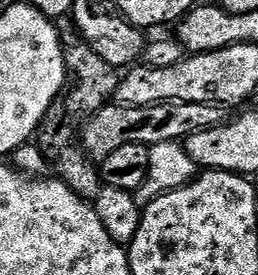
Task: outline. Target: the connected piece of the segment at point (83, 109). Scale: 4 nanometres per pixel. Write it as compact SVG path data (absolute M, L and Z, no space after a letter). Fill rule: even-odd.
M64 24L59 26L60 43L64 46L64 85L42 119L38 130L38 148L44 154L45 162L51 168L52 165L56 168L55 176L59 180L65 181L85 201L95 203L102 188L102 178L97 162L84 152L82 130L84 124L99 109L103 109L115 98L121 74L113 65L106 63L102 55L98 55L89 47L75 25ZM80 69L84 69L85 75L88 76L89 85L82 78L76 77Z

